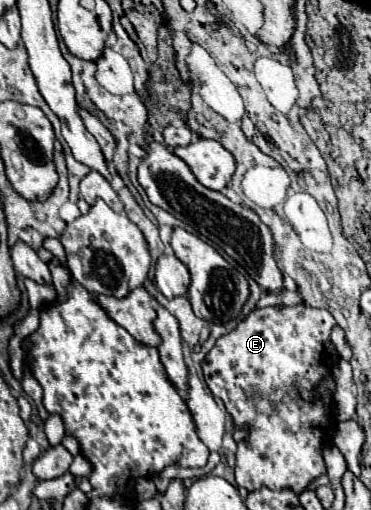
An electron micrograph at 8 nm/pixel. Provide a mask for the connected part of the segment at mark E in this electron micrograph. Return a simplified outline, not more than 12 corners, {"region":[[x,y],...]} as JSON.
{"region":[[254,309],[206,355],[236,483],[326,475],[328,309]]}

